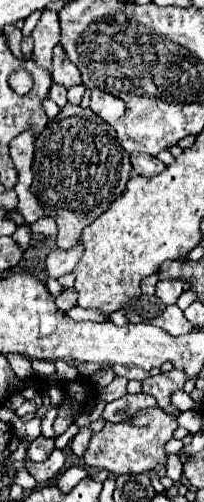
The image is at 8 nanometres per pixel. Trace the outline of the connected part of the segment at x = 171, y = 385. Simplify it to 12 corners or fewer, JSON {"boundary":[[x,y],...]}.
{"boundary":[[174,369],[142,381],[142,391],[156,397],[158,407],[180,413],[170,395],[182,389],[184,371]]}

